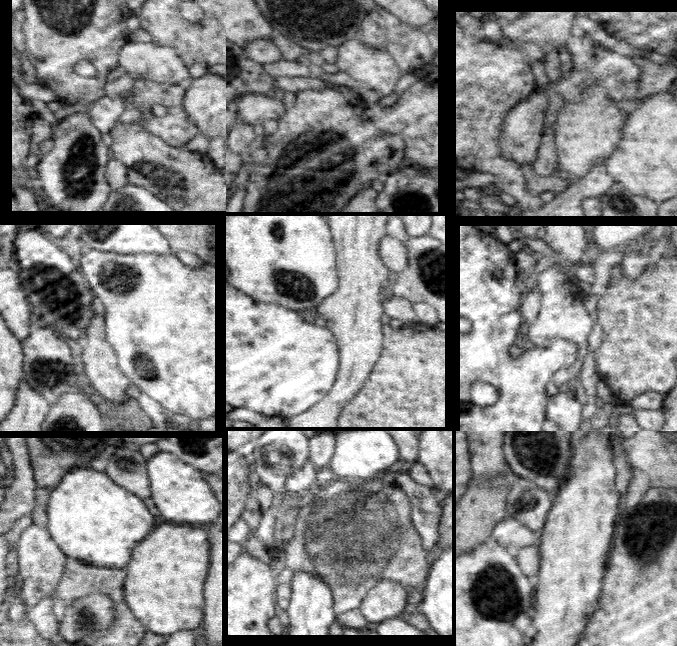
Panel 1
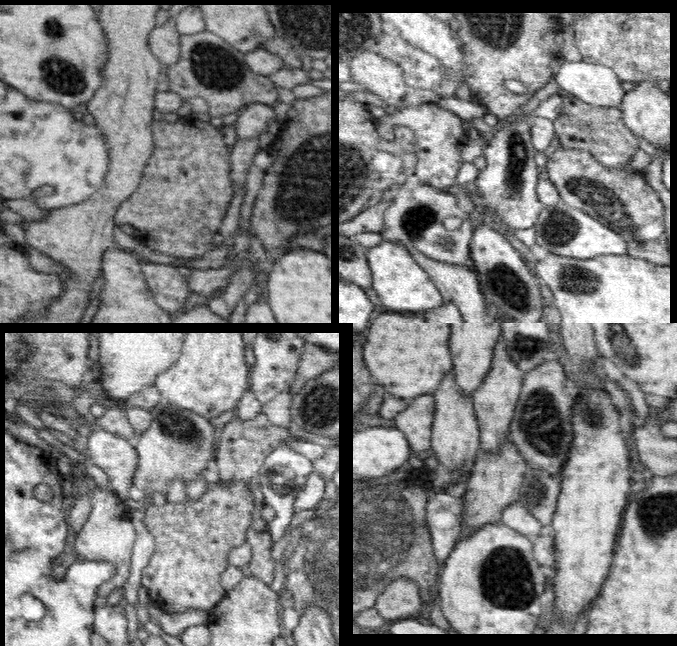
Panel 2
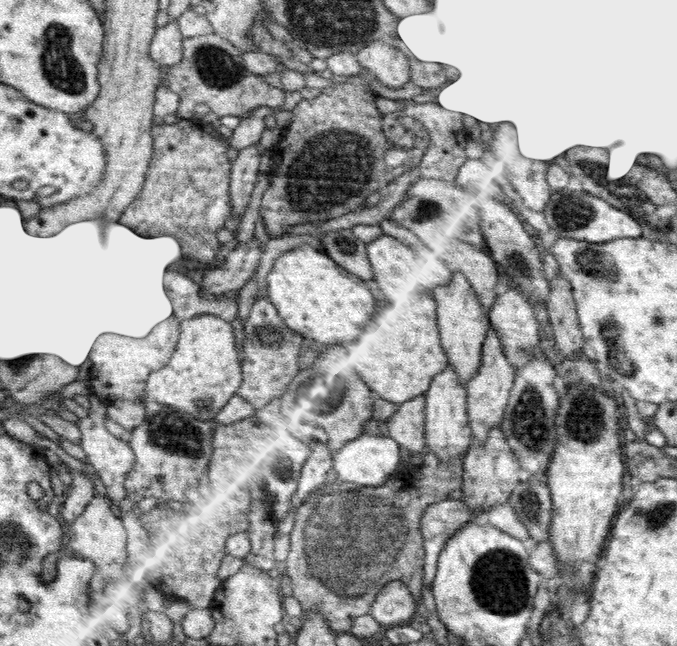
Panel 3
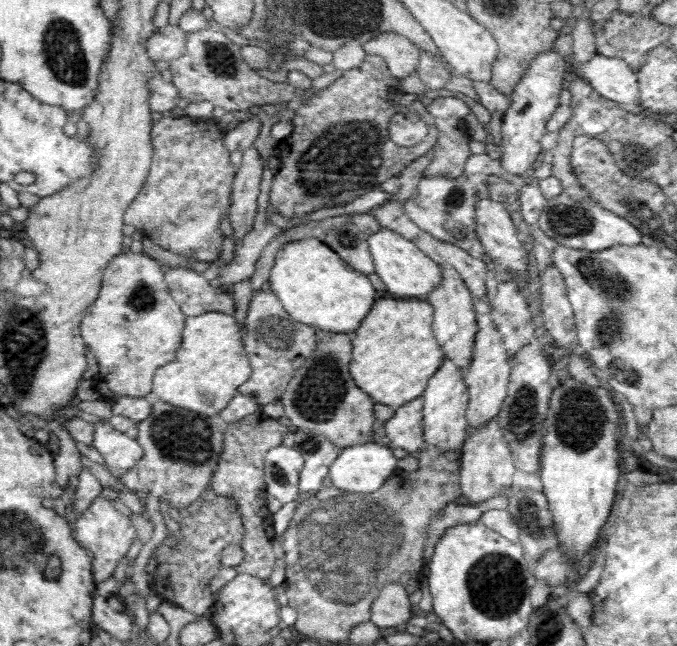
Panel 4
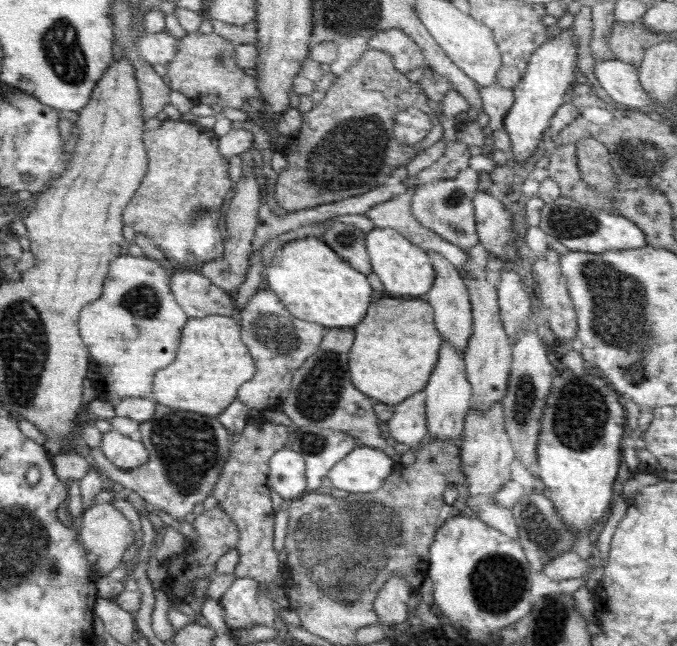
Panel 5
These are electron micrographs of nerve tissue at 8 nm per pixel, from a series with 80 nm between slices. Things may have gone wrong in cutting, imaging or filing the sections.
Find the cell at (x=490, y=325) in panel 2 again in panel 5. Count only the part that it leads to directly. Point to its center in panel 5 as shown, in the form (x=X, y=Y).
(x=450, y=296)

